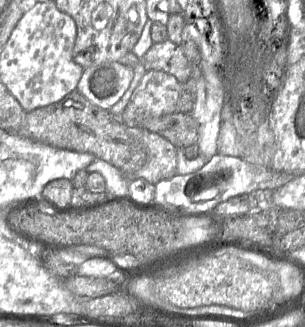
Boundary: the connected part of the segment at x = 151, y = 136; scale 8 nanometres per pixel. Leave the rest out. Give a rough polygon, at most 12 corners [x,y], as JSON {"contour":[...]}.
{"contour":[[128,127],[148,155],[129,179],[155,185],[176,175],[177,147],[142,127]]}

